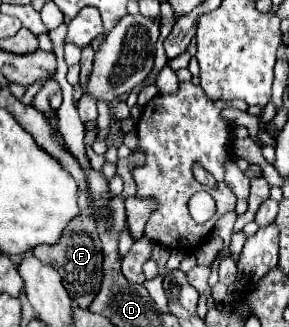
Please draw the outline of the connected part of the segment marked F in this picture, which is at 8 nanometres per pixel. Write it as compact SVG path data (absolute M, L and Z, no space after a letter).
M86 215L74 217L68 223L66 231L62 233L60 243L56 243L52 247L40 245L40 247L34 249L34 255L44 265L56 267L56 271L62 277L62 283L64 283L68 295L74 301L74 305L80 307L80 309L88 309L88 305L92 303L92 299L100 291L100 281L102 281L102 245L100 245L96 221L92 217L86 217Z

